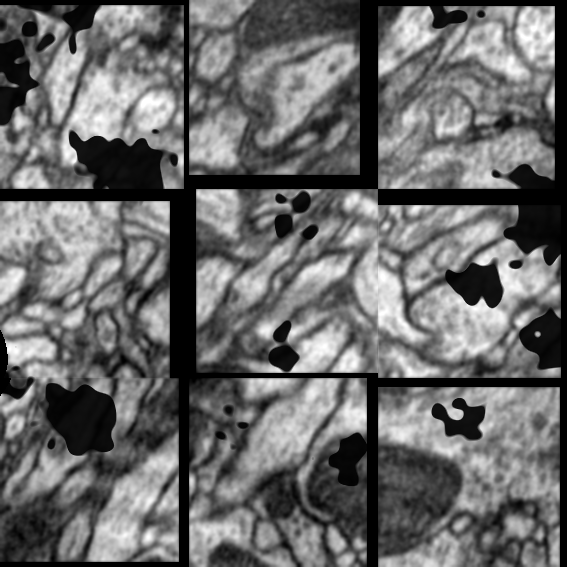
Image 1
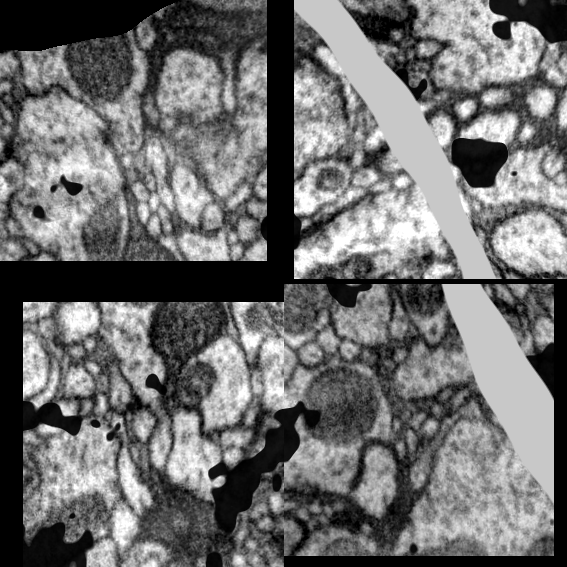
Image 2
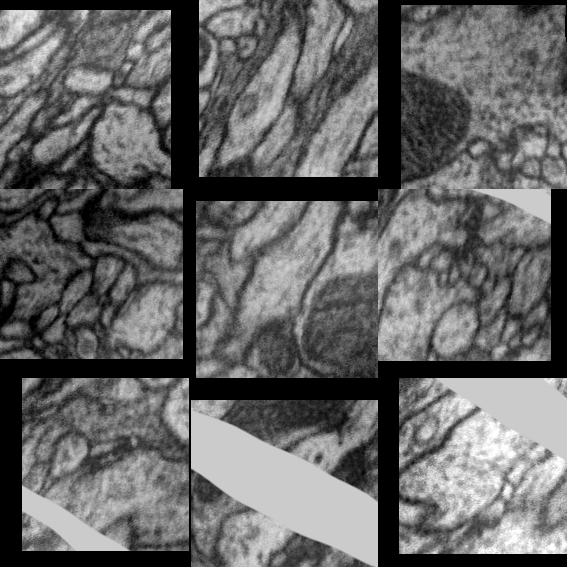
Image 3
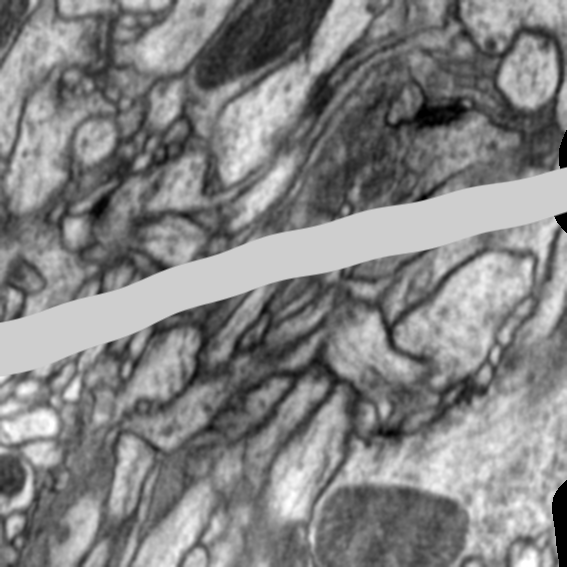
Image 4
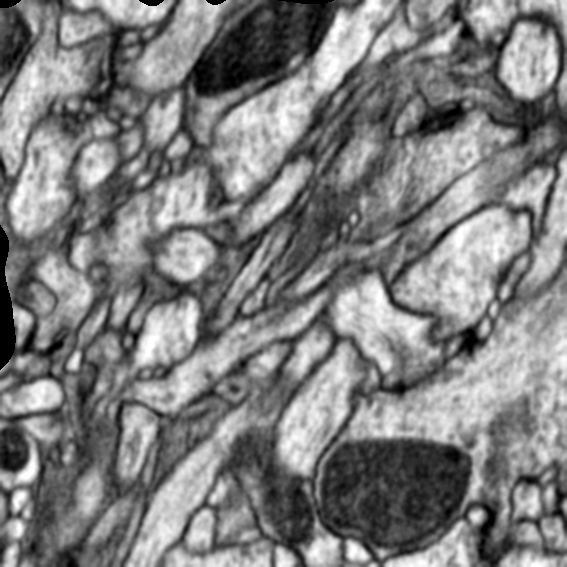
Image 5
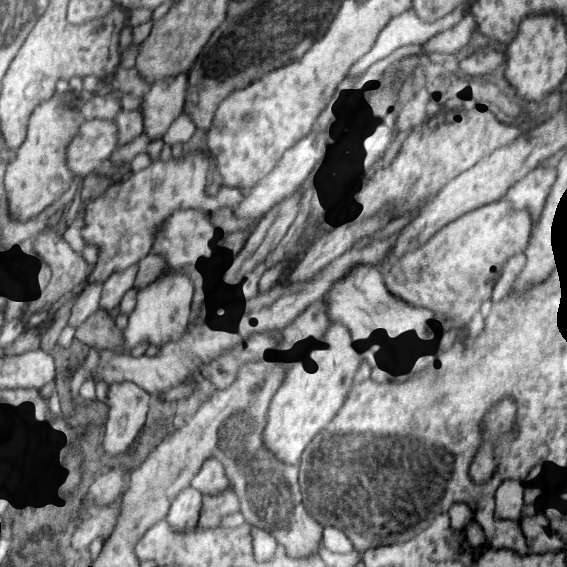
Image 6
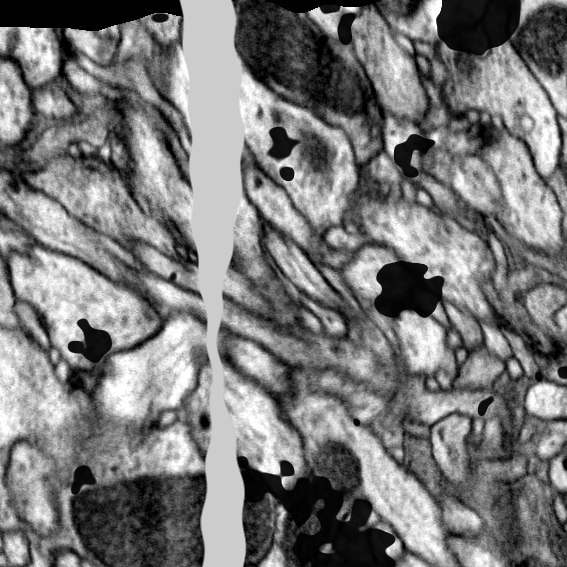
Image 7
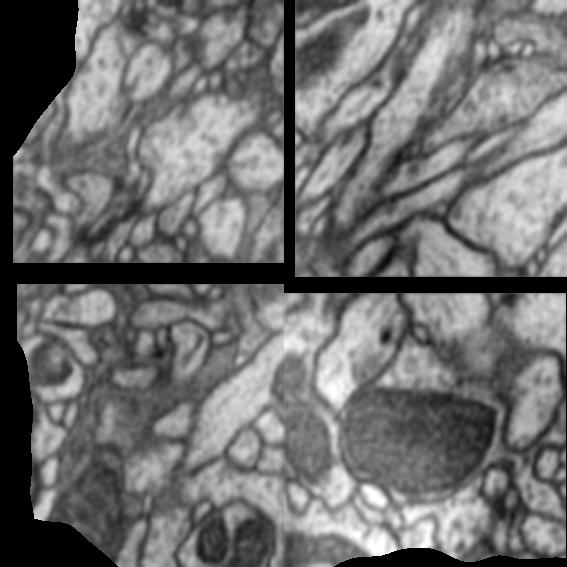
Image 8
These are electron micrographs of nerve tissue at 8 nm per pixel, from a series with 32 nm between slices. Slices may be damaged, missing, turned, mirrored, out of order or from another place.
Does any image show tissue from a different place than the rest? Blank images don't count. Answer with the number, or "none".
2

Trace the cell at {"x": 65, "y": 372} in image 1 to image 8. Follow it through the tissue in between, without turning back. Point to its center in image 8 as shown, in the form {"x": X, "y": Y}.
{"x": 78, "y": 340}

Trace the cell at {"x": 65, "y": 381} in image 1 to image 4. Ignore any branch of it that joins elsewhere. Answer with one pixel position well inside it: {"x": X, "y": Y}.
{"x": 62, "y": 477}

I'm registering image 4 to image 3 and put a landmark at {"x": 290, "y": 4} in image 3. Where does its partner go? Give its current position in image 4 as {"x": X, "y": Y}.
{"x": 98, "y": 442}

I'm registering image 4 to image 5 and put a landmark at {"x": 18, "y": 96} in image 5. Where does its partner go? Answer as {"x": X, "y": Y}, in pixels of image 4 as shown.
{"x": 13, "y": 66}

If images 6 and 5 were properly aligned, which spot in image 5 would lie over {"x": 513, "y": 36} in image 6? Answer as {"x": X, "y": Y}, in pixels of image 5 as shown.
{"x": 505, "y": 38}

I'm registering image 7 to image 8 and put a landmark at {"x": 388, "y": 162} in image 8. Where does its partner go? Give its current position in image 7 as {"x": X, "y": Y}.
{"x": 239, "y": 262}

